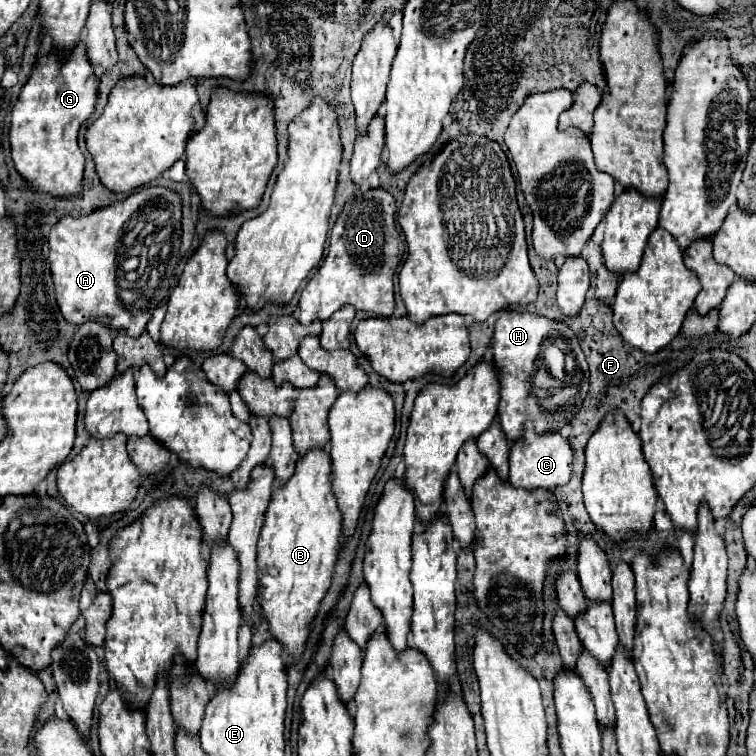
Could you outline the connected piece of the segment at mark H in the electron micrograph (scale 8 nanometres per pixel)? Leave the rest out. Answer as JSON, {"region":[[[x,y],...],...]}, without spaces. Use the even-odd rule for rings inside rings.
{"region":[[[508,310],[504,312],[498,322],[496,322],[496,330],[494,330],[494,338],[492,338],[492,346],[494,346],[494,364],[498,366],[500,372],[500,404],[498,404],[498,418],[502,424],[502,430],[506,434],[508,440],[518,440],[522,438],[522,424],[530,418],[534,422],[536,432],[550,432],[550,430],[560,430],[566,420],[568,420],[568,412],[562,408],[556,410],[546,410],[540,406],[538,398],[534,394],[530,394],[530,378],[534,376],[534,372],[538,370],[538,358],[540,358],[540,348],[544,344],[544,340],[550,338],[550,334],[562,334],[564,338],[570,338],[572,342],[576,340],[572,328],[564,322],[558,320],[550,320],[546,316],[540,314],[532,314],[532,312],[516,312],[516,310]]]}

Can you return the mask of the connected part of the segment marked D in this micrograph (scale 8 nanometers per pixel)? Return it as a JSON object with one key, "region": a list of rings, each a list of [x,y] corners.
{"region":[[[384,188],[356,192],[340,212],[330,238],[328,256],[300,296],[300,322],[326,320],[342,304],[368,310],[374,316],[394,312],[394,272],[402,260],[402,240],[396,230],[396,200]]]}

